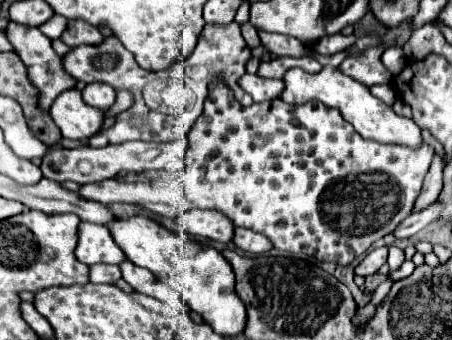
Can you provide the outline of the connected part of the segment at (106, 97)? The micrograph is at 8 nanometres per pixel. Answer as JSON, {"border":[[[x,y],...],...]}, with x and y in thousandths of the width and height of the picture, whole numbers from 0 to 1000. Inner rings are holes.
{"border":[[[206,241],[206,247],[192,247],[184,265],[184,294],[197,306],[197,312],[210,312],[219,324],[241,324],[250,306],[254,306],[254,265],[232,247],[232,241]]]}

